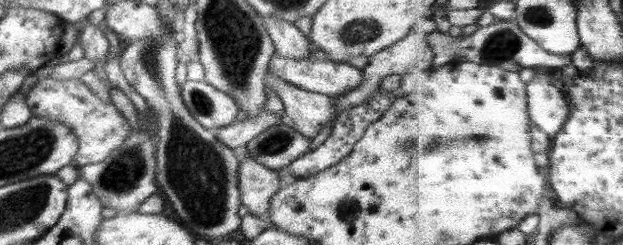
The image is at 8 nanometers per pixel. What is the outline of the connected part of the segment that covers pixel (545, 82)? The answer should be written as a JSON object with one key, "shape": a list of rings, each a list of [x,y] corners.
{"shape":[[[546,72],[536,73],[527,83],[529,108],[534,124],[548,136],[556,137],[570,120],[572,110],[564,92]]]}

